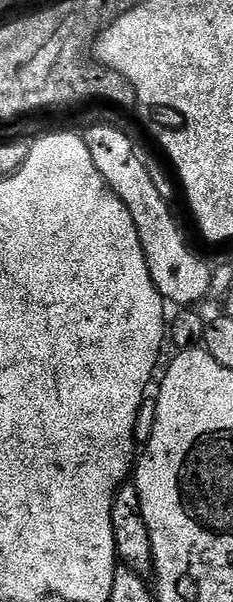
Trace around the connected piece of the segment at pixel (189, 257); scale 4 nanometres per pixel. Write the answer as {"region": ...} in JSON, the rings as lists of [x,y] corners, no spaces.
{"region":[[[98,124],[84,132],[84,139],[88,154],[92,154],[92,162],[96,162],[96,170],[100,170],[104,182],[117,194],[120,202],[128,206],[128,214],[132,214],[132,222],[136,222],[140,246],[148,262],[148,274],[152,274],[152,282],[163,300],[171,305],[178,304],[174,306],[194,306],[197,305],[194,304],[197,300],[207,299],[211,265],[206,265],[186,245],[186,240],[170,213],[170,204],[166,201],[165,194],[158,189],[149,166],[142,161],[133,138],[110,124]]]}

